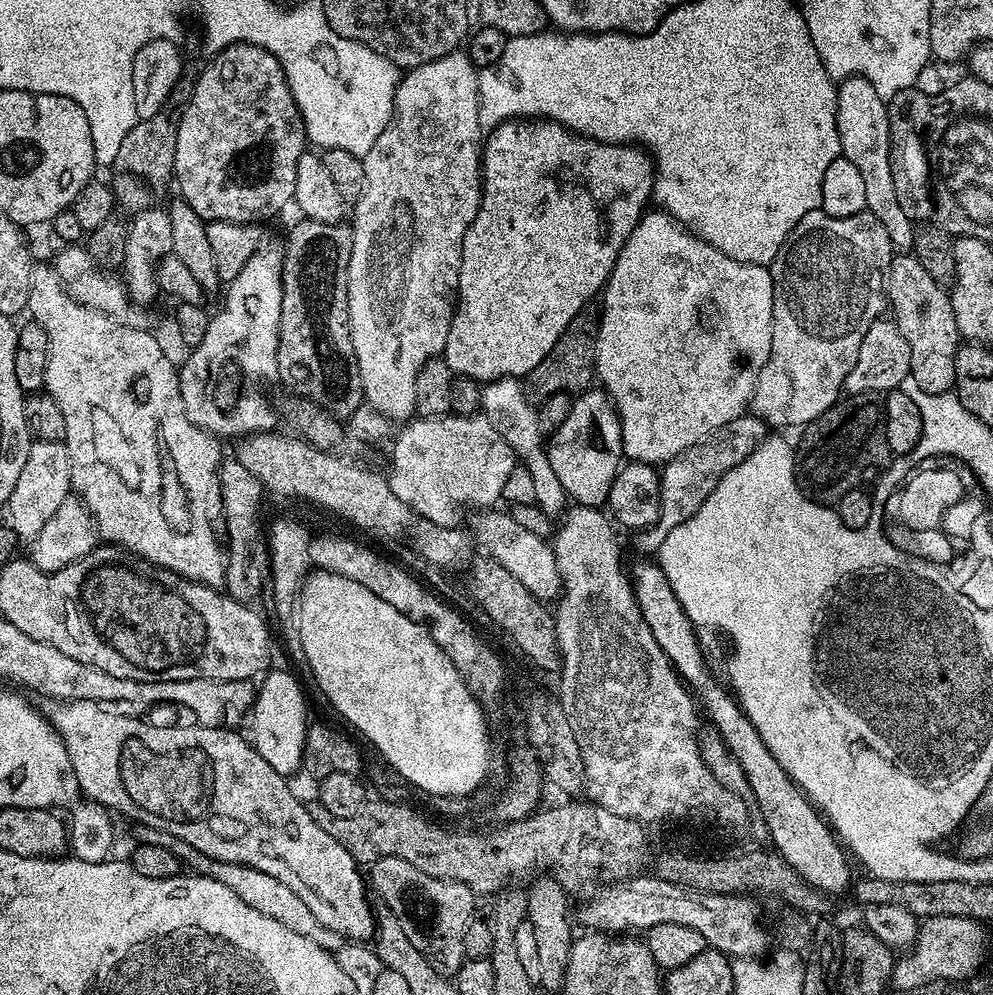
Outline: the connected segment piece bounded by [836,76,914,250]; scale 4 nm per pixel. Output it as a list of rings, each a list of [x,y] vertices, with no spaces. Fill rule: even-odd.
[[[851,76],[839,81],[836,90],[836,129],[840,150],[846,159],[854,162],[866,185],[866,209],[886,226],[893,249],[912,248],[914,222],[898,206],[898,194],[894,194],[894,174],[890,174],[890,138],[888,137],[888,105],[870,86],[865,76]]]

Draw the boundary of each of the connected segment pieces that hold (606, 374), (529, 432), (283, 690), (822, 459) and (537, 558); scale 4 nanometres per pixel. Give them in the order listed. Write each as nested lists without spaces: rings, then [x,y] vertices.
[[[648,210],[634,226],[630,238],[622,246],[618,258],[614,262],[608,282],[602,289],[604,313],[598,316],[598,331],[594,337],[596,342],[596,376],[605,392],[616,405],[620,416],[620,429],[624,454],[629,461],[638,460],[643,464],[663,466],[669,460],[682,454],[690,446],[707,438],[711,432],[717,432],[726,422],[734,422],[749,411],[752,391],[756,388],[756,379],[770,354],[772,345],[772,311],[774,310],[774,282],[772,273],[763,264],[747,264],[738,262],[722,250],[710,246],[695,232],[677,224],[670,213],[663,210]]]
[[[505,378],[485,383],[480,393],[480,407],[483,416],[510,444],[516,452],[519,463],[530,470],[534,481],[536,504],[549,514],[556,514],[556,512],[560,514],[565,511],[570,497],[565,492],[562,482],[558,482],[558,474],[554,474],[554,470],[550,466],[546,440],[538,430],[537,405],[535,403],[528,404],[528,400],[530,401],[530,396],[525,385],[516,378]]]
[[[270,672],[263,677],[264,681],[259,681],[256,702],[250,709],[250,740],[258,754],[262,754],[262,758],[274,766],[274,770],[289,774],[296,767],[299,769],[304,762],[304,733],[310,723],[308,704],[304,701],[304,692],[299,682],[290,673]]]
[[[864,402],[837,403],[830,410],[803,429],[804,437],[796,453],[796,479],[813,500],[835,505],[850,490],[861,483],[860,479],[871,470],[872,464],[890,460],[882,439],[882,412],[879,407]]]
[[[496,510],[477,511],[477,516],[472,520],[471,531],[474,536],[476,531],[475,539],[484,543],[483,551],[503,568],[510,570],[510,574],[514,574],[514,578],[518,578],[518,582],[530,590],[530,594],[545,602],[555,601],[561,595],[562,585],[553,545],[547,539],[518,525],[507,511],[494,511]]]

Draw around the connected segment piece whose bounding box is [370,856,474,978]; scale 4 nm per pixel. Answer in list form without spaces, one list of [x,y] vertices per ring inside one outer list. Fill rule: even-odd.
[[[393,856],[372,863],[370,884],[375,895],[377,892],[384,899],[383,907],[393,912],[402,922],[406,938],[414,942],[414,947],[423,954],[426,962],[430,962],[430,966],[434,966],[438,974],[455,977],[466,959],[464,935],[469,920],[474,916],[472,889],[457,880],[439,880],[430,874],[422,874],[418,866],[410,866],[410,862]]]

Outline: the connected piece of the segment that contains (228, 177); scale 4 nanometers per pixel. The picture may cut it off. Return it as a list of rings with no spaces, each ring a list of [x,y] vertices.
[[[232,44],[229,48],[224,48],[221,52],[215,53],[211,59],[212,64],[205,66],[204,73],[200,77],[195,77],[192,96],[183,105],[185,106],[184,113],[179,113],[177,141],[174,143],[174,160],[170,168],[173,173],[176,172],[176,184],[180,187],[179,195],[188,203],[190,210],[194,210],[194,214],[198,214],[205,222],[221,220],[235,224],[259,225],[260,220],[268,220],[271,216],[278,215],[287,204],[293,203],[296,163],[306,150],[304,120],[300,117],[300,111],[296,108],[294,94],[290,90],[286,74],[282,70],[278,58],[274,58],[274,54],[270,54],[270,50],[253,44]]]

